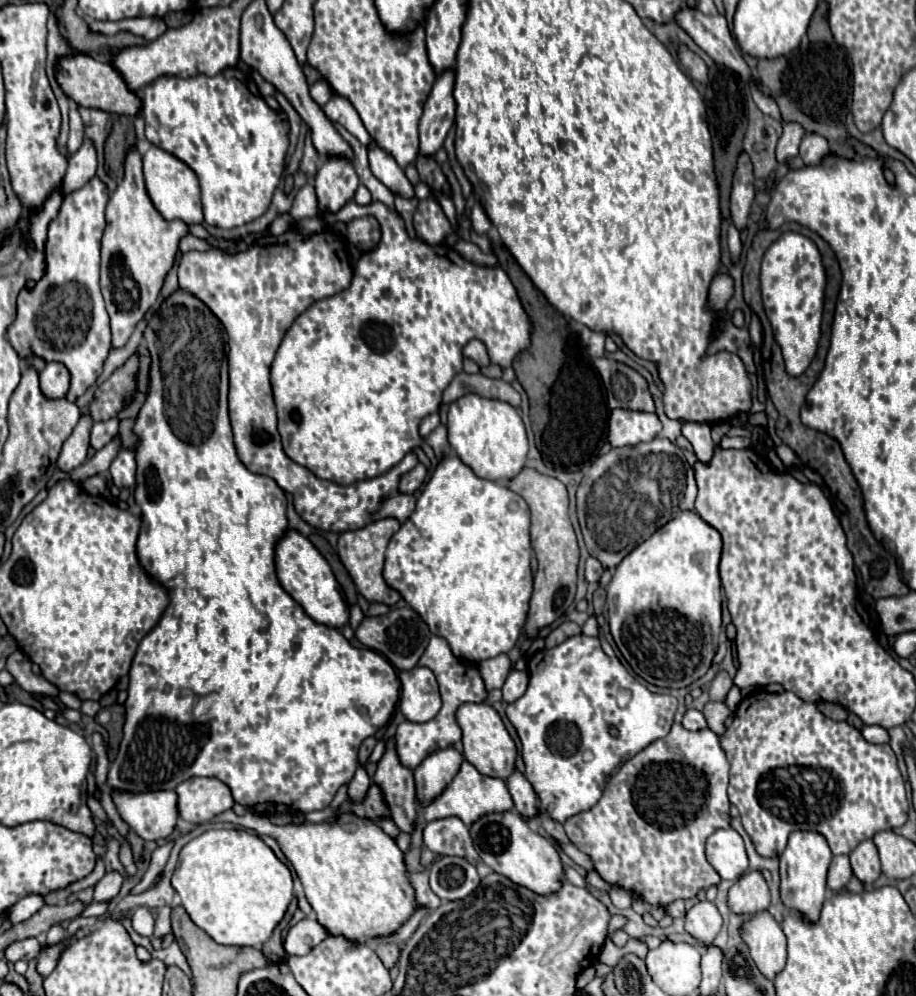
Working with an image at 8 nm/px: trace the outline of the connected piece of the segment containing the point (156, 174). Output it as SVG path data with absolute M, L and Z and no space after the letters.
M151 147L143 155L143 173L145 173L145 185L147 193L155 205L155 209L165 217L167 221L181 219L187 225L203 223L203 209L201 209L201 197L199 197L199 181L197 175L177 157L169 155L167 151L159 147Z

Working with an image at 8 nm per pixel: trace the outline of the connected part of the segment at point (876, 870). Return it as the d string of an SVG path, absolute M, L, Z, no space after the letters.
M871 839L861 841L849 855L851 859L851 869L853 875L863 881L863 883L873 883L881 875L881 865L879 865L879 853L877 847Z

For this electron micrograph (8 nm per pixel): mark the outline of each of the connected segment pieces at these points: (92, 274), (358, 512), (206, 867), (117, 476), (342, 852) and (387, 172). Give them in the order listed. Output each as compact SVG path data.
M99 177L65 195L57 219L49 225L45 275L33 289L21 289L17 319L9 327L9 341L21 359L33 359L35 355L47 363L59 361L69 369L71 385L65 399L71 403L95 385L111 349L109 315L99 291L99 251L107 199L109 189Z
M291 229L281 237L261 237L239 255L225 255L221 249L205 253L189 251L179 261L179 287L203 301L229 335L229 417L239 459L249 471L275 479L283 491L291 493L293 507L301 519L331 533L355 531L387 517L405 523L417 503L413 495L399 491L399 479L419 463L413 451L385 475L353 485L339 485L315 477L309 469L291 461L281 447L269 383L275 353L289 325L317 299L333 297L347 289L351 277L347 243L331 229L311 239L303 239L297 229Z
M211 829L191 839L179 853L179 865L173 873L171 885L179 893L183 907L195 925L199 925L217 943L235 947L255 947L269 941L293 899L289 867L281 863L257 835L243 829Z
M135 447L131 449L123 449L119 451L119 455L113 459L111 463L111 477L113 483L117 487L133 487L135 485L135 469L137 469L137 461L135 461Z
M251 811L243 817L231 813L225 819L277 839L303 883L319 925L331 937L345 937L353 945L389 937L417 911L415 889L407 877L405 853L373 821L339 817L335 823L291 823L277 827L265 815Z
M371 141L369 145L369 163L373 175L381 183L385 183L393 193L401 197L413 197L413 185L407 181L403 169L393 161L391 153L377 145L377 141Z

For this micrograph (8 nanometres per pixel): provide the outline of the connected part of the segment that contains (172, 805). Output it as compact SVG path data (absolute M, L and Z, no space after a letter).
M113 793L113 801L123 821L143 839L161 841L167 839L177 825L177 793Z

